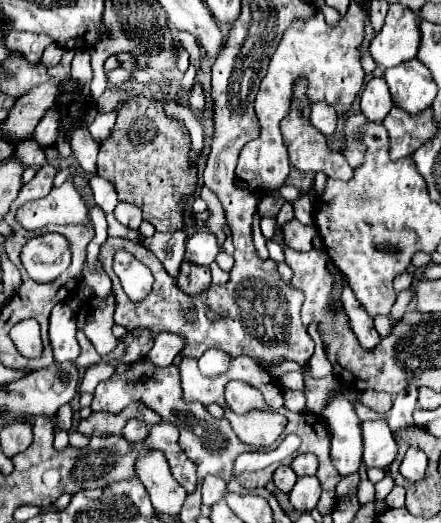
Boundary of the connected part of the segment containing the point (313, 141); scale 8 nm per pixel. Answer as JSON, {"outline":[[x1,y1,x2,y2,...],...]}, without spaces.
{"outline":[[299,82,297,88,295,88,295,98,293,98,291,108,293,110,281,122,281,134,283,134,283,142,285,142,287,150,289,150,291,166,295,166,299,170,313,170,313,172,323,170,327,176,349,180,353,176,353,170,347,164,347,160,343,160,343,156,331,160,331,150,325,144,325,136,309,124,309,108,307,108,307,100,305,100,305,84,303,82]]}

